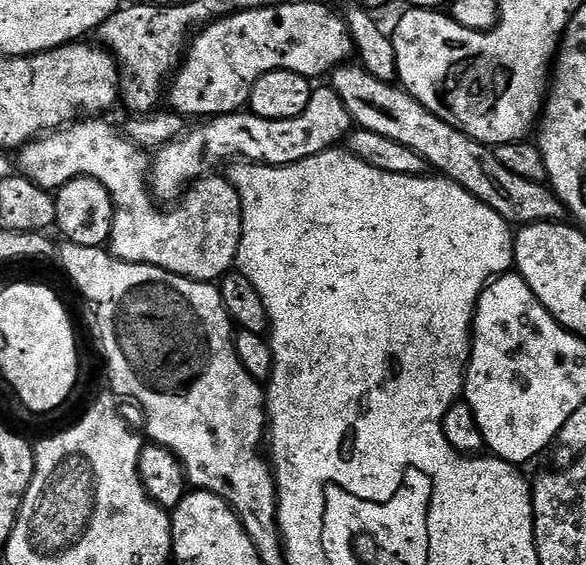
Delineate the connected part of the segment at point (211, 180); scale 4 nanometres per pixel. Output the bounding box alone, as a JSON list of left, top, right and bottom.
[17,119,242,282]

